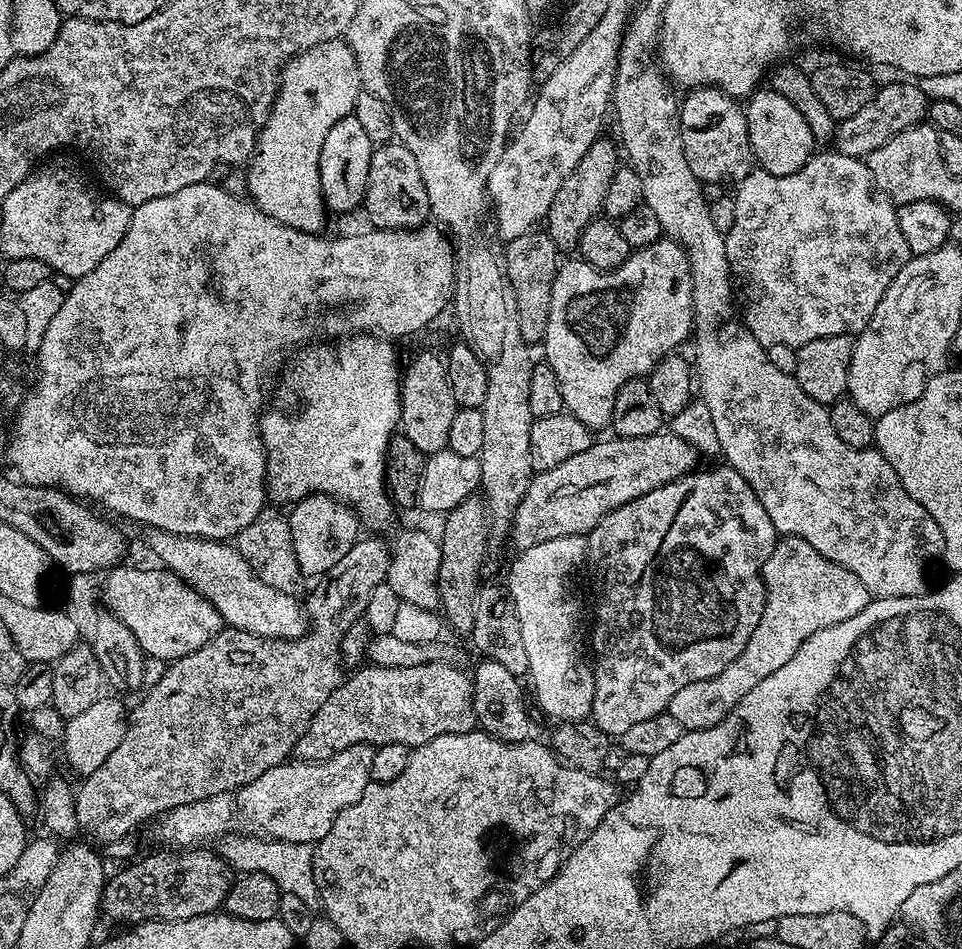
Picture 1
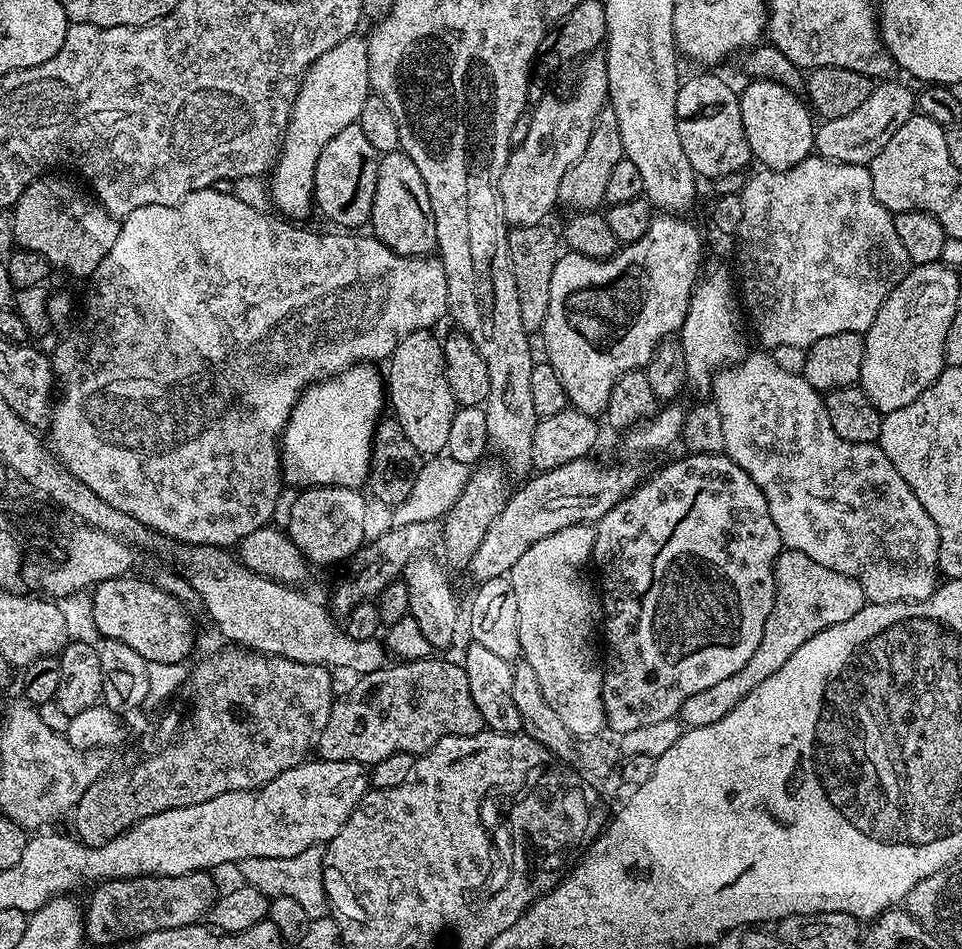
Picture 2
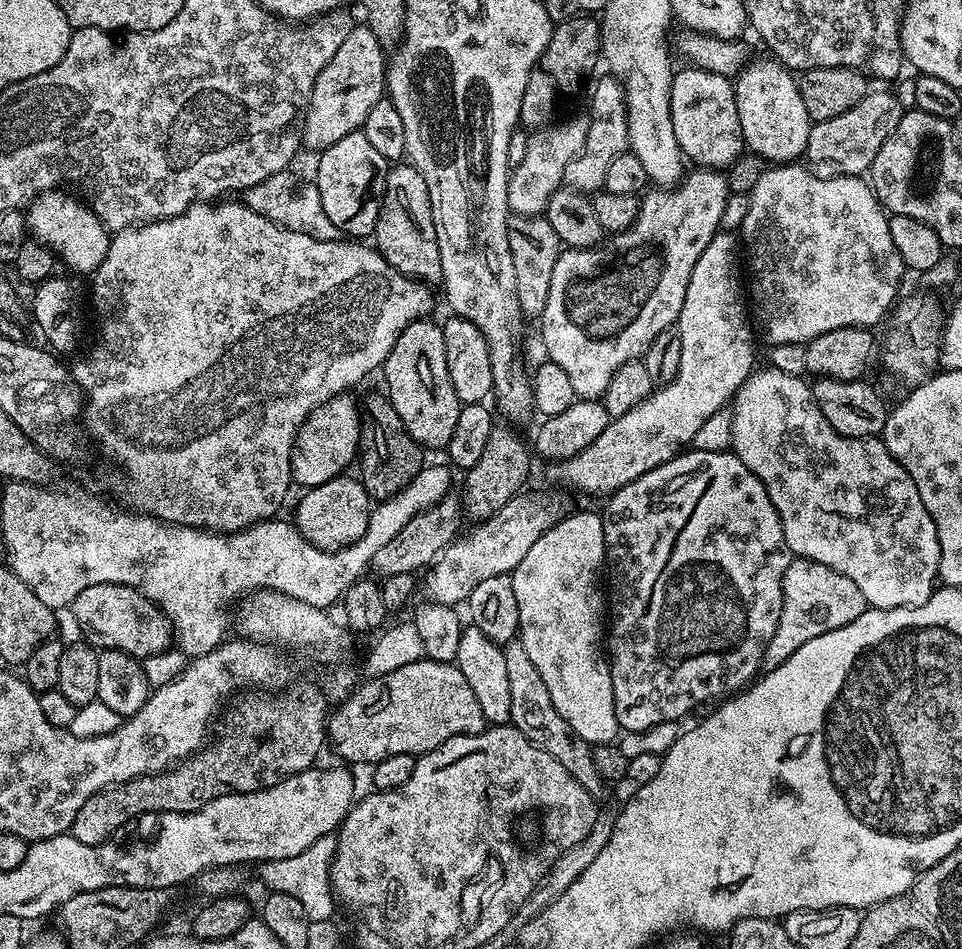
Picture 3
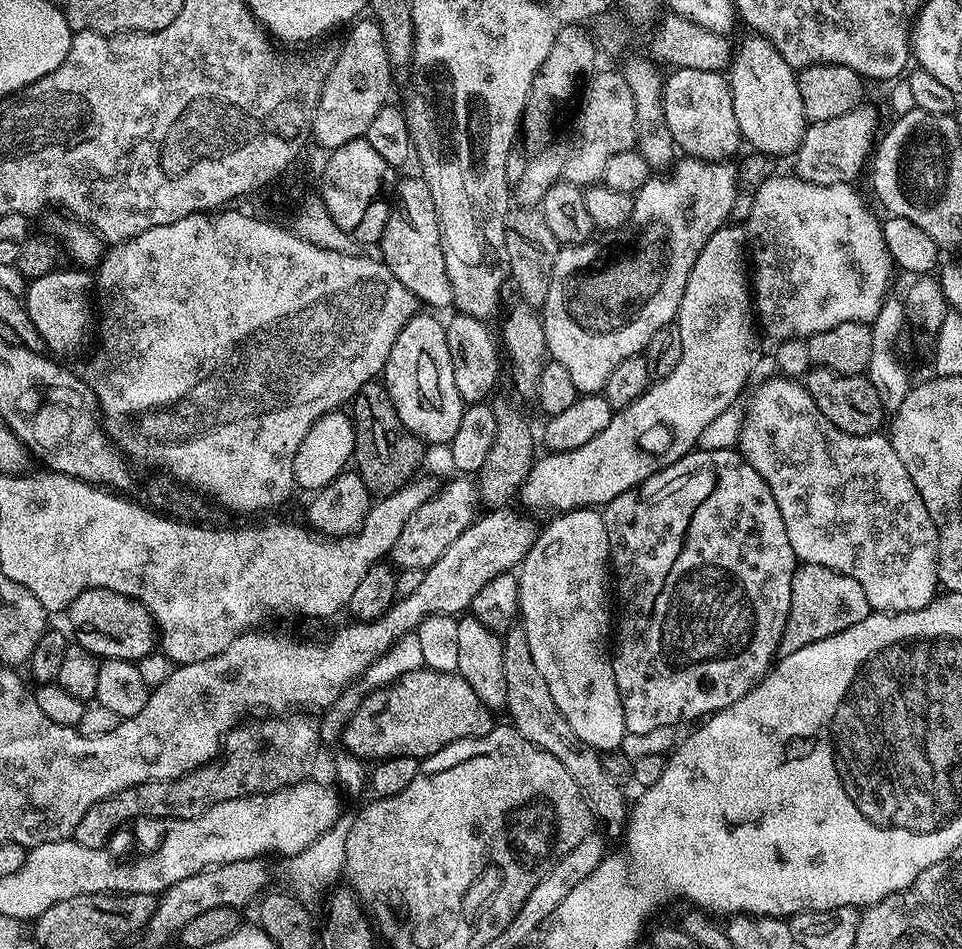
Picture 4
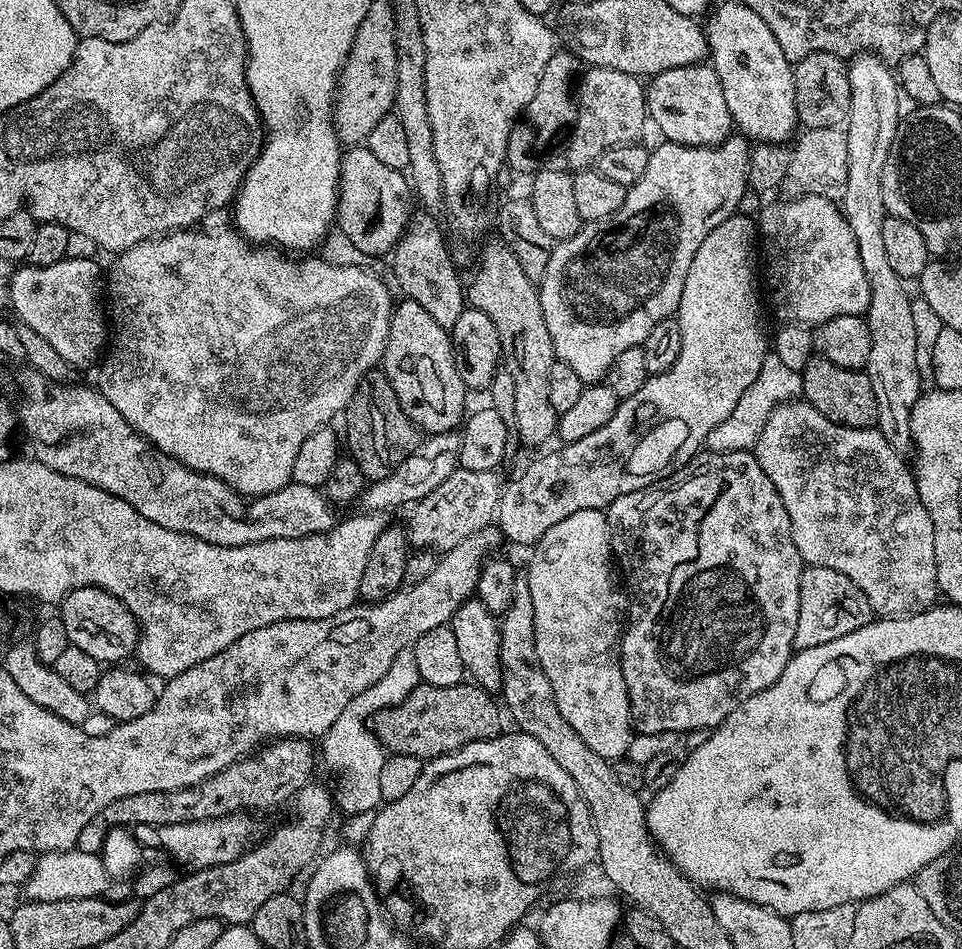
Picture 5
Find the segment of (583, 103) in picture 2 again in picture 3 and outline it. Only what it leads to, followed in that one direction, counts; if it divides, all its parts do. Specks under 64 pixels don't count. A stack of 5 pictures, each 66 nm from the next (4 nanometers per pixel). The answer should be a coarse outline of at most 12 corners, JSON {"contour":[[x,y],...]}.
{"contour":[[588,120],[531,137],[508,177],[508,207],[539,216],[586,142]]}

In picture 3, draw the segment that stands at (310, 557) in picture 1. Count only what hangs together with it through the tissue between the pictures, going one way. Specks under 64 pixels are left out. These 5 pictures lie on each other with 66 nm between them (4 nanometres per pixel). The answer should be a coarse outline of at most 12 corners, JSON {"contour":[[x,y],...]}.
{"contour":[[355,475],[307,489],[294,523],[327,552],[366,534],[370,497]]}

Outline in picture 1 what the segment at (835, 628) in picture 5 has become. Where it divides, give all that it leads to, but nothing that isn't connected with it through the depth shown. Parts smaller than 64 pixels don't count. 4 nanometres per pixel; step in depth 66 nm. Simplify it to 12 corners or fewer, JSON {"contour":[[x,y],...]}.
{"contour":[[780,536],[746,650],[690,682],[668,713],[718,726],[810,634],[870,599],[858,574]]}

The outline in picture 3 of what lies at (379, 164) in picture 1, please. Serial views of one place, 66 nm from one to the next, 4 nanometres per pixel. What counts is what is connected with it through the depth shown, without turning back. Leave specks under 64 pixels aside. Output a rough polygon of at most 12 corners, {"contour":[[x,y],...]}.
{"contour":[[389,167],[374,247],[396,272],[442,281],[426,178]]}

